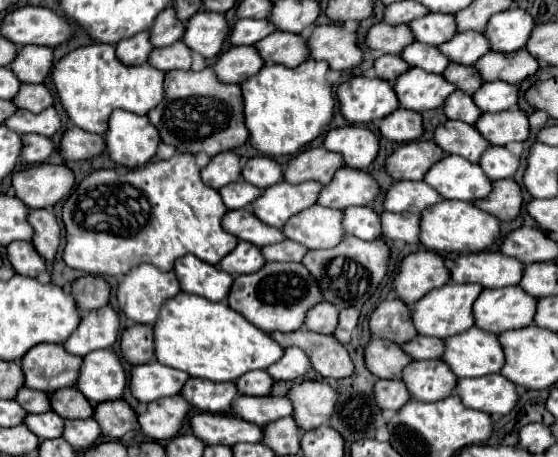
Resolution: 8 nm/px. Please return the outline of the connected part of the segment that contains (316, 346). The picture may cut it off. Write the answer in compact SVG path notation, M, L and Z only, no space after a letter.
M300 329L292 333L276 331L276 333L270 333L270 337L282 347L292 347L292 345L300 347L308 355L312 369L316 369L322 377L344 379L354 371L354 365L350 361L346 347L338 343L332 335Z

